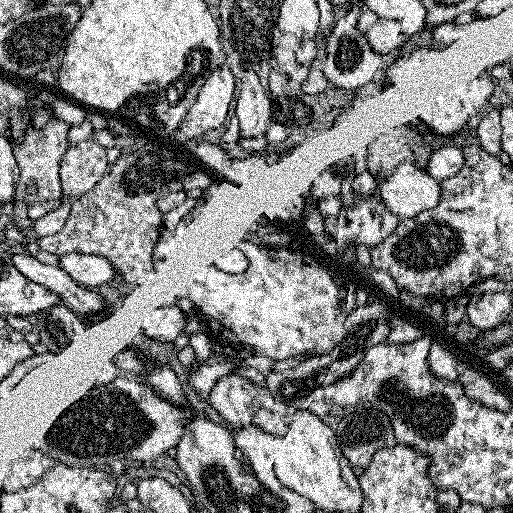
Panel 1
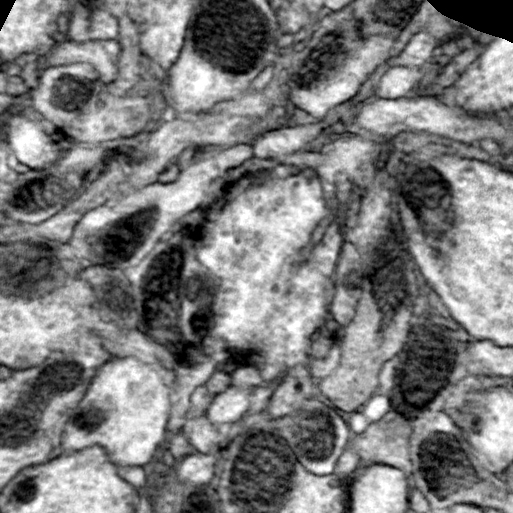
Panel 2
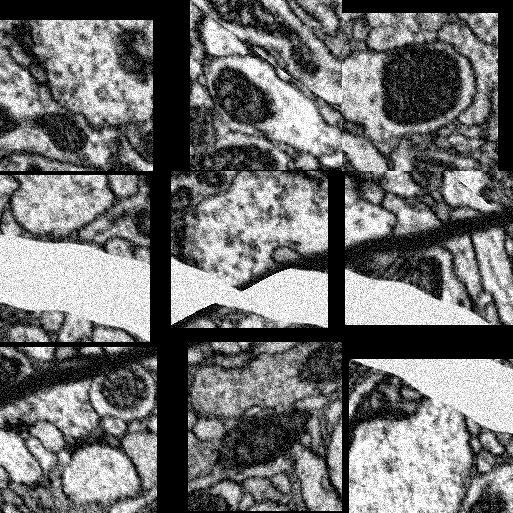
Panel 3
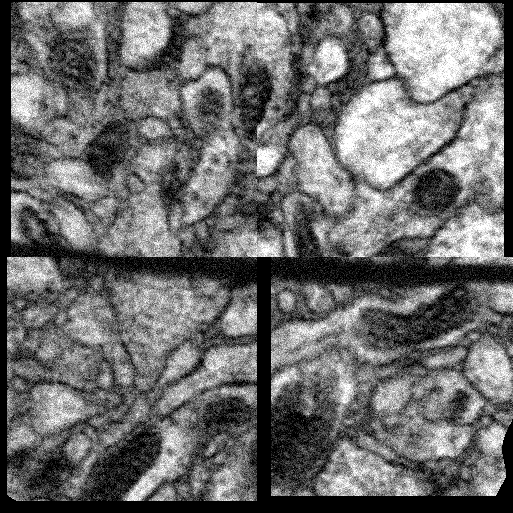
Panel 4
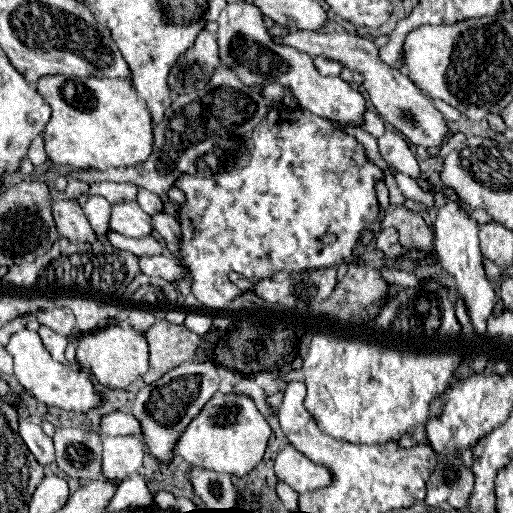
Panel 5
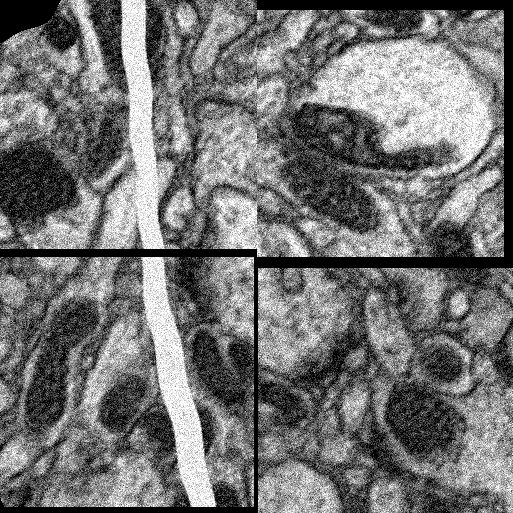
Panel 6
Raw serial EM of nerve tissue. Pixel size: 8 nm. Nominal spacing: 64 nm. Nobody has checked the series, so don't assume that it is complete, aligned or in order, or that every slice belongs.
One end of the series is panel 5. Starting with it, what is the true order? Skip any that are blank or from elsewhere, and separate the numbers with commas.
5, 2, 3, 6, 4, 1

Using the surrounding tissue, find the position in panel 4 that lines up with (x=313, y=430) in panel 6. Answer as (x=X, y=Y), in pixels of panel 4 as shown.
(x=307, y=173)

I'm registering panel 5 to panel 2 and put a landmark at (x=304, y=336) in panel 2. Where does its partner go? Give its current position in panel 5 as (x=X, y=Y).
(x=230, y=265)

